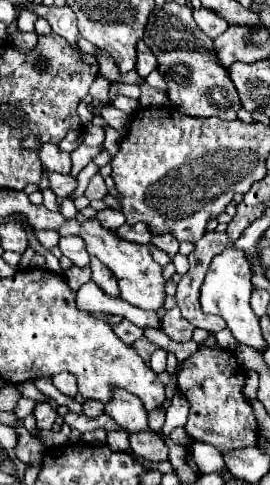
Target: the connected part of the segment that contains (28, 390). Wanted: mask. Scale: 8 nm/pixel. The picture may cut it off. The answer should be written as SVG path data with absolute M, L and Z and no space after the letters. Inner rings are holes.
M26 381L24 383L20 383L20 385L16 385L18 391L20 392L21 396L24 398L29 398L34 401L48 401L56 411L58 411L58 403L54 401L54 399L50 399L50 397L46 397L44 393L41 393L36 386L34 385L33 381Z

